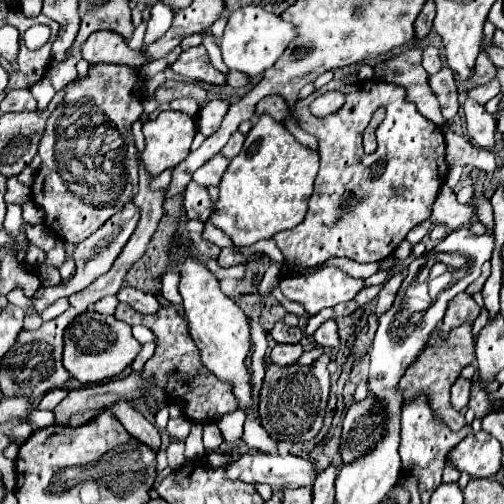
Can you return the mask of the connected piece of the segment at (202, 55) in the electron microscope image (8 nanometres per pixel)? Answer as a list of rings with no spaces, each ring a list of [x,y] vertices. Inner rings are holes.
[[[204,46],[184,50],[178,56],[178,60],[172,64],[172,68],[174,68],[174,72],[178,72],[190,80],[202,80],[202,82],[210,82],[210,84],[226,82],[226,76],[210,64],[210,58],[208,58],[208,52]]]

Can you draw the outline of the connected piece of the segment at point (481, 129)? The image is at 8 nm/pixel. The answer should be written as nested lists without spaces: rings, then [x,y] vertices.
[[[466,98],[464,102],[464,114],[466,114],[466,130],[472,140],[486,150],[494,148],[494,134],[496,134],[496,118],[494,114],[488,114],[484,106],[478,106],[478,102],[470,102]]]

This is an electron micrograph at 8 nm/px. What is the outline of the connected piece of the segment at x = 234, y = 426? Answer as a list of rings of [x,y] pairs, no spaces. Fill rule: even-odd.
[[[242,410],[228,412],[228,414],[224,414],[216,420],[216,424],[222,430],[222,436],[226,438],[226,442],[236,442],[242,436],[244,420],[246,420],[246,414]]]

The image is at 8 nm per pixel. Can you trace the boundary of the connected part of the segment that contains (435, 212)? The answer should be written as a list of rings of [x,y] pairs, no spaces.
[[[442,184],[438,198],[434,200],[434,206],[432,206],[432,222],[446,224],[450,230],[456,230],[466,224],[472,224],[472,218],[474,218],[474,206],[460,204],[456,200],[454,190],[448,184]]]

